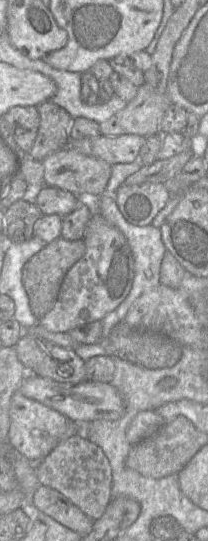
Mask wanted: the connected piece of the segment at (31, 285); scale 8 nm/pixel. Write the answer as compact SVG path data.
M62 237L48 243L31 257L22 269L22 284L29 298L29 306L37 319L48 313L55 304L61 284L68 270L86 252L84 240L68 241Z

